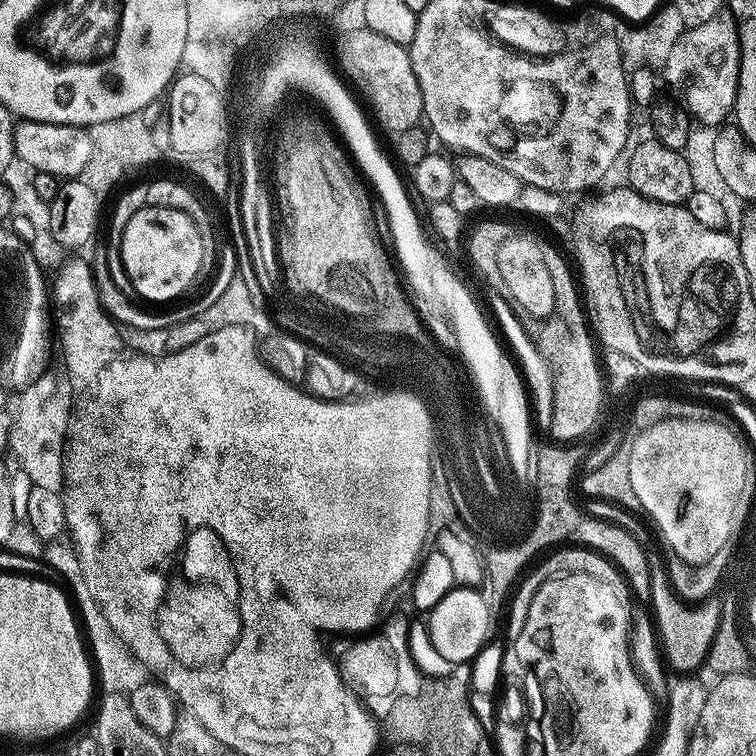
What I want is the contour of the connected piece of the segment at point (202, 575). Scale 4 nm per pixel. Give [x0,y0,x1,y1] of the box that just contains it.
[157,527,240,668]

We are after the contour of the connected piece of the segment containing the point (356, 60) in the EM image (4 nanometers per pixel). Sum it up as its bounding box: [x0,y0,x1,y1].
[338,27,424,134]

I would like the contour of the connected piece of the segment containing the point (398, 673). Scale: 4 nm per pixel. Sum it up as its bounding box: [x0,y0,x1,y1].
[338,616,422,718]

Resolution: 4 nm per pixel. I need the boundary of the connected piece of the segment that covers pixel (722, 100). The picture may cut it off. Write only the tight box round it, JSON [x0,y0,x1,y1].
[662,14,740,125]

